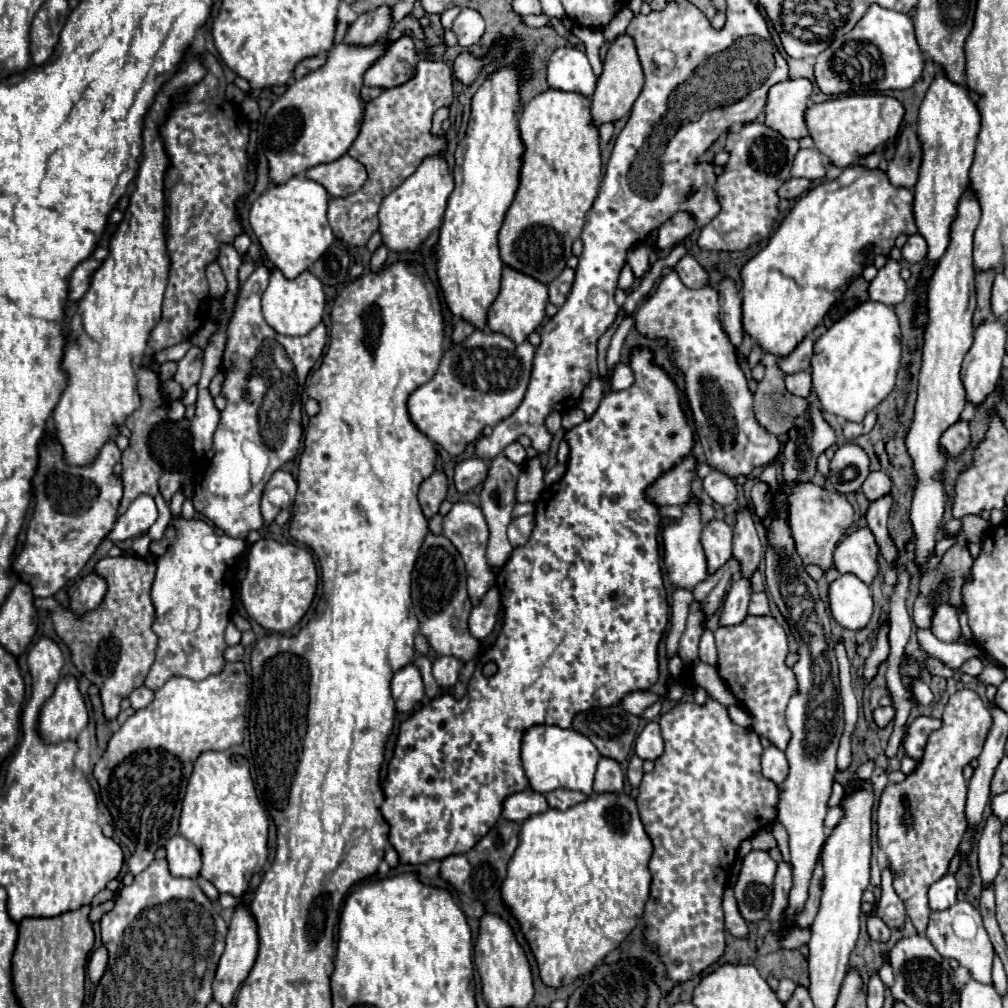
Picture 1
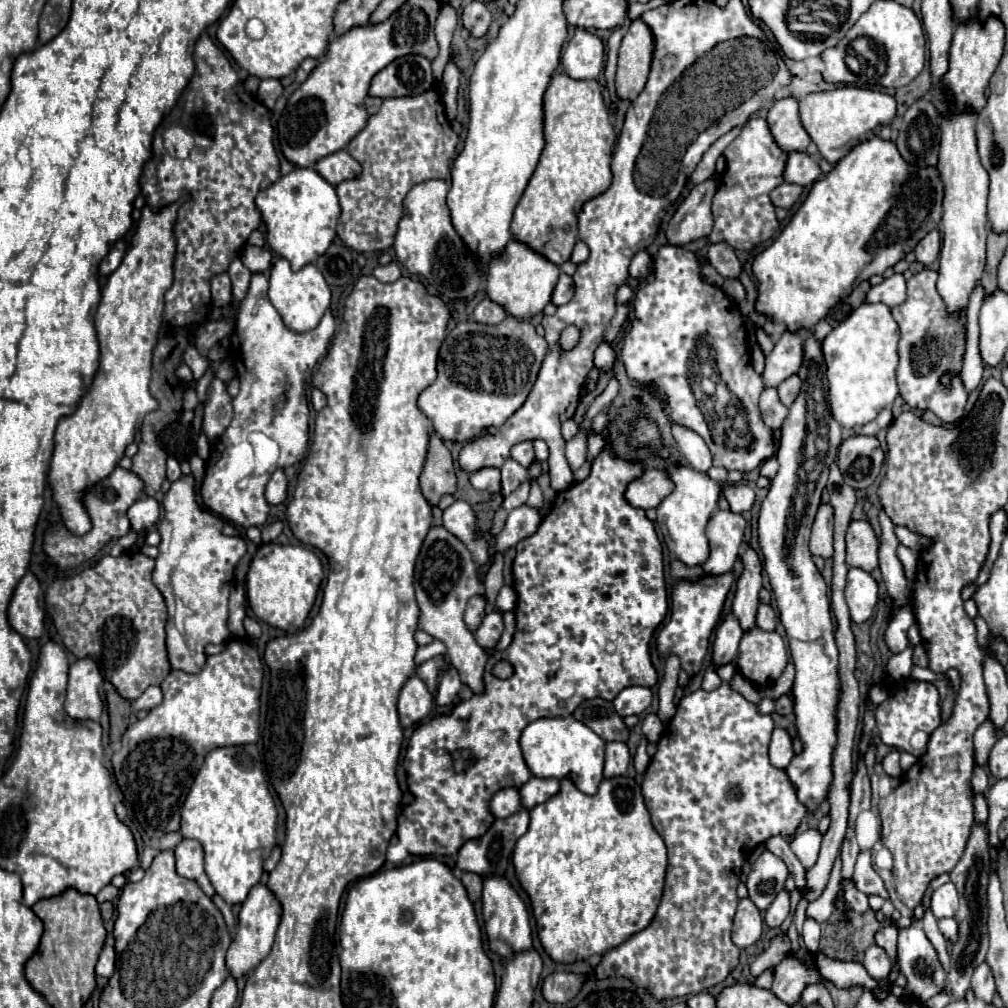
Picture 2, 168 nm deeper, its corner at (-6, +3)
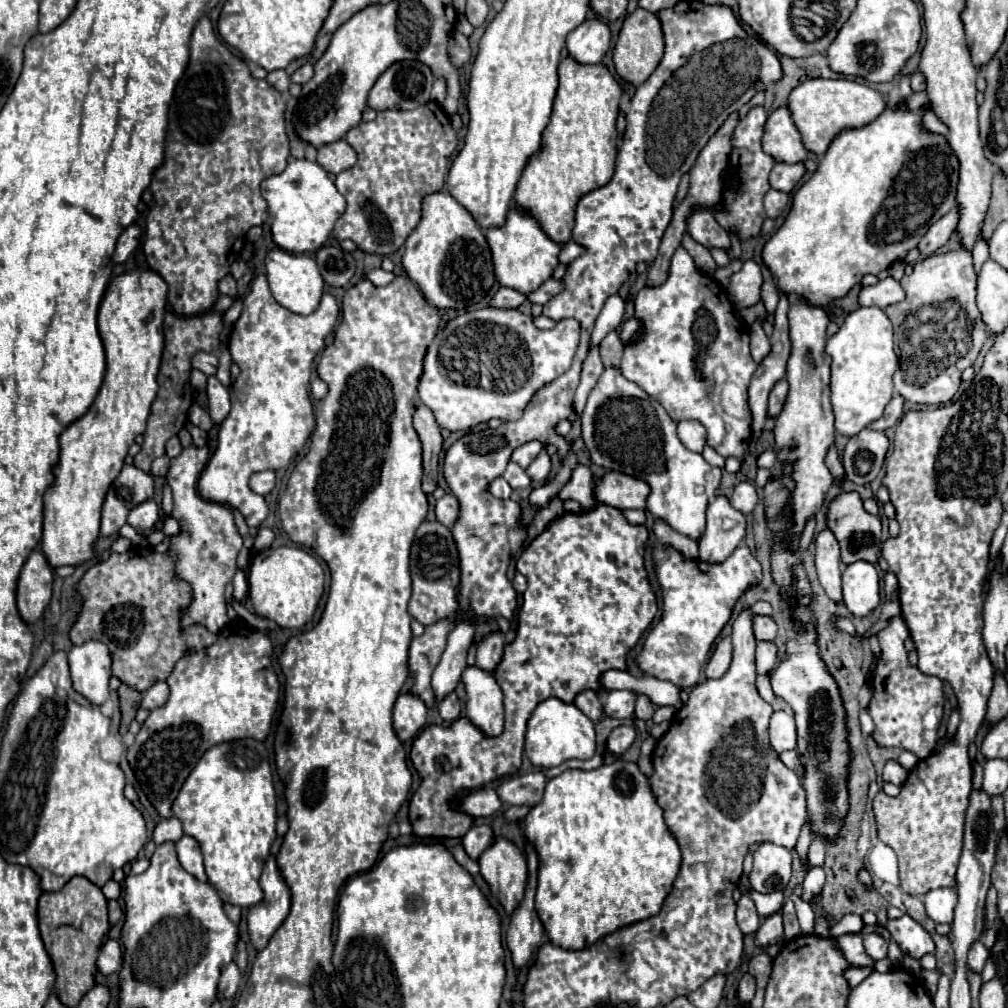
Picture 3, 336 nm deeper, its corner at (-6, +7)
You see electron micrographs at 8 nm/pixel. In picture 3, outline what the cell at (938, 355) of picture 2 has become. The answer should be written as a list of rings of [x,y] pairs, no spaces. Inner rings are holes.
[[[964,249],[950,251],[946,255],[932,255],[914,265],[912,275],[904,275],[900,279],[906,299],[886,307],[886,315],[894,325],[894,351],[898,355],[900,367],[894,373],[894,389],[898,395],[902,395],[906,401],[920,403],[920,405],[948,405],[954,395],[960,389],[960,375],[966,367],[974,363],[974,359],[980,353],[980,347],[984,345],[988,333],[986,325],[980,319],[980,311],[976,307],[976,273],[972,267],[972,255]],[[920,313],[934,313],[934,317],[928,321],[934,325],[934,333],[930,339],[920,339],[918,337],[918,327],[926,325],[920,321]]]

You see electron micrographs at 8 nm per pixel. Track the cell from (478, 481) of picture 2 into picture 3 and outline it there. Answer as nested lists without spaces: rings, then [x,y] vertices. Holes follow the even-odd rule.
[[[496,477],[496,479],[488,485],[488,491],[490,491],[494,497],[498,497],[498,499],[508,499],[510,493],[512,493],[512,489],[510,489],[510,485],[504,481],[504,477]]]

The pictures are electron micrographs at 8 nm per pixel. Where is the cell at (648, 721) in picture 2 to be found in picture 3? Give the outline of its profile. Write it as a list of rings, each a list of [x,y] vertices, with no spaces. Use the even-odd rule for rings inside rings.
[[[638,695],[636,699],[636,717],[642,721],[650,721],[654,715],[654,705],[646,695]]]

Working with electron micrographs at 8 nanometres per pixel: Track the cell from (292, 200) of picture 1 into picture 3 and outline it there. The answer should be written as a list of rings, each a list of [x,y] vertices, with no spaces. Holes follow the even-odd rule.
[[[294,159],[280,175],[264,179],[262,197],[268,203],[272,241],[290,253],[314,253],[320,249],[346,209],[346,199],[338,193],[332,177],[318,163],[308,159]]]

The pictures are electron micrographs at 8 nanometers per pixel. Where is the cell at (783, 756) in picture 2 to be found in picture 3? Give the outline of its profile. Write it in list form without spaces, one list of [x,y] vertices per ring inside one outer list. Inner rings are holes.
[[[774,711],[770,719],[770,745],[776,753],[796,749],[796,723],[784,711]]]

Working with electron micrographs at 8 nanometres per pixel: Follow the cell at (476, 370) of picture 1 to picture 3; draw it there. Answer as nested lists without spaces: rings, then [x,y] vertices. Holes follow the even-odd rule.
[[[486,307],[464,313],[448,321],[428,347],[418,397],[432,409],[436,423],[448,431],[468,431],[492,417],[516,421],[542,385],[570,369],[578,341],[580,323],[572,319],[562,319],[554,329],[542,331],[518,309]]]

